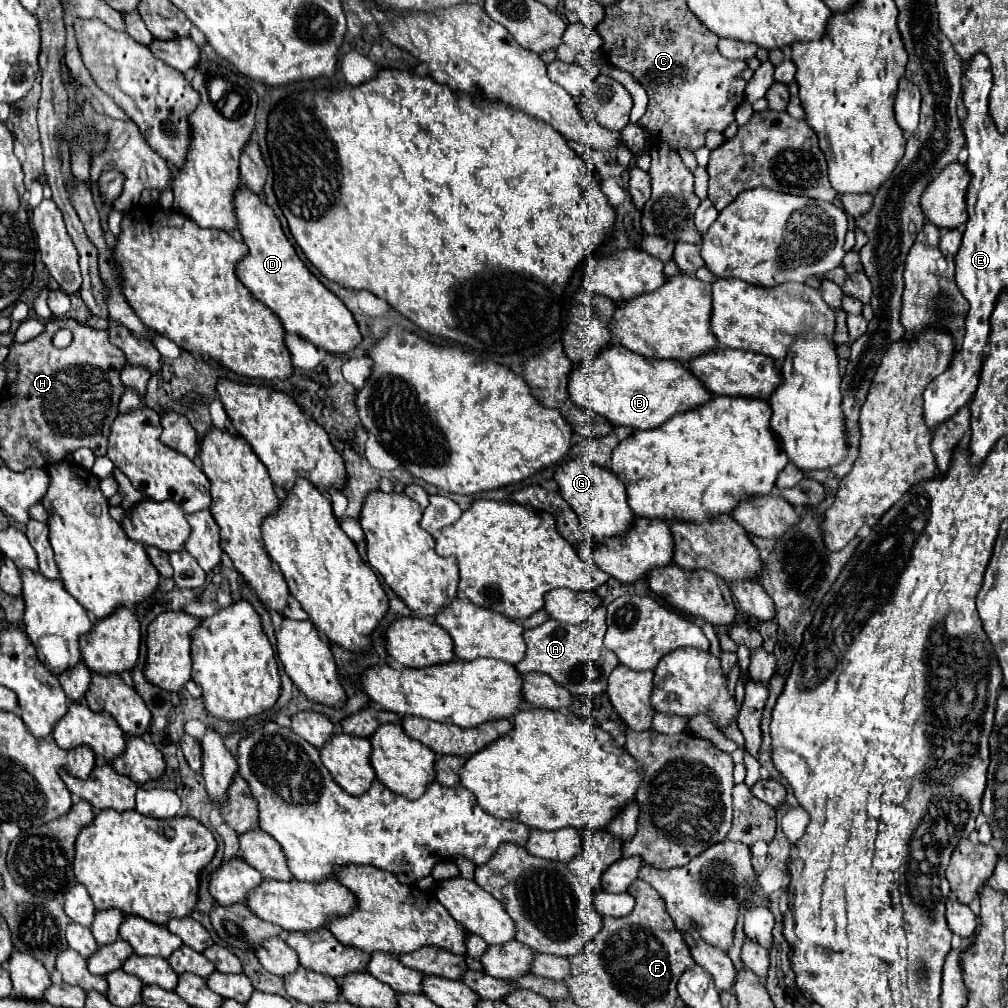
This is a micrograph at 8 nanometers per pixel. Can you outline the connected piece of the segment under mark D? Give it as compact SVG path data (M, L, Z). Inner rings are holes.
M240 186L234 192L234 212L238 232L242 234L248 254L238 262L238 278L244 282L256 300L262 300L282 322L286 332L308 338L316 348L330 354L346 354L362 340L352 312L336 298L298 258L296 250L282 232L272 208L264 204L250 188Z

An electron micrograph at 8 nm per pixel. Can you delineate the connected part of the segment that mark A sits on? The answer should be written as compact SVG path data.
M598 608L592 612L592 616L586 620L586 624L564 624L558 620L548 620L536 628L530 628L524 632L524 642L526 642L526 656L522 662L516 664L516 670L526 674L526 672L542 672L548 674L556 684L568 688L574 696L576 694L604 694L606 690L606 680L610 672L618 666L618 658L614 652L610 652L604 644L602 638L606 634L606 608Z

